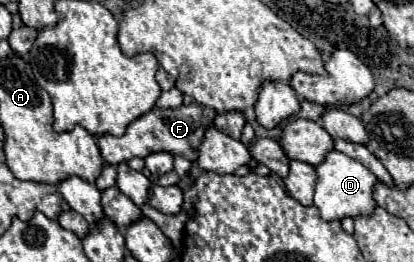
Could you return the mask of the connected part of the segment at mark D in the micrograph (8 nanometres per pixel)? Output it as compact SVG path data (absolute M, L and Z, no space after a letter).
M330 151L326 153L324 161L316 165L316 193L314 193L314 205L318 207L320 215L326 221L332 219L342 219L342 217L356 217L356 215L370 215L372 209L376 207L372 199L372 187L376 183L374 173L366 169L362 163L346 157L340 151Z

